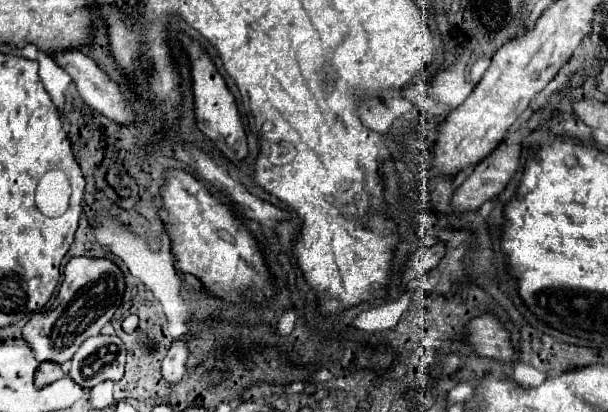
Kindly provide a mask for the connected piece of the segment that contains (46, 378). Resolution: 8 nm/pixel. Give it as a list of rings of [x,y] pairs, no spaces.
[[[42,362],[38,366],[38,370],[36,370],[34,384],[36,384],[36,388],[42,388],[42,386],[48,386],[48,384],[52,384],[54,380],[58,380],[62,376],[64,376],[64,372],[60,370],[58,364],[54,364],[54,362]]]

